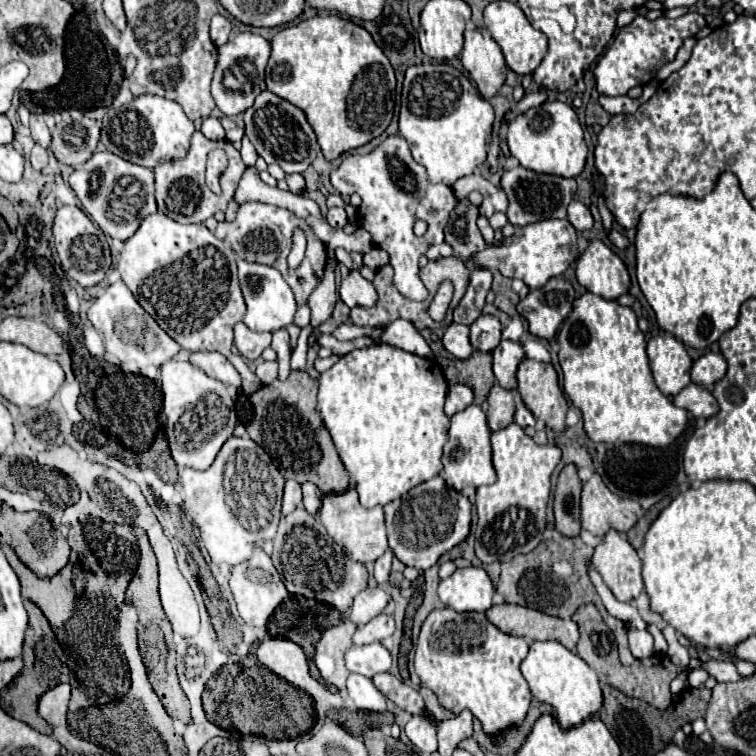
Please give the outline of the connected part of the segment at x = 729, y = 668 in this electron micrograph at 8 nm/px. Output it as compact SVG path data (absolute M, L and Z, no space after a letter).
M707 660L705 668L709 676L713 676L717 682L739 682L745 676L741 676L735 668L733 662L723 662L723 660Z

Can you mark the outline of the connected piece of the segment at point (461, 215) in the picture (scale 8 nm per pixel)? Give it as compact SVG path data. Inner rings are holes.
M459 198L445 228L445 242L463 262L469 262L475 252L485 248L485 240L475 224L477 216L477 206L473 206L467 198Z

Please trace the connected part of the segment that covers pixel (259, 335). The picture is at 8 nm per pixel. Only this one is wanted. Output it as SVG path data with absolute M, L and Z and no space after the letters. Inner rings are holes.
M243 322L235 326L235 346L239 348L241 356L255 360L269 344L271 344L271 332L253 332Z

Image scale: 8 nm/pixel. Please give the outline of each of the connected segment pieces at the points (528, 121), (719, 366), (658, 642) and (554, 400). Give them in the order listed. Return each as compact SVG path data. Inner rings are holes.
M557 100L543 102L541 106L519 114L509 124L507 146L511 156L517 158L523 168L541 174L555 174L563 178L579 176L587 158L587 144L583 140L583 130L577 114L573 112L571 106Z
M709 352L699 356L693 366L691 366L691 380L695 384L701 384L705 388L713 388L713 384L717 380L721 380L725 376L727 370L727 362L719 352Z
M649 624L647 630L653 635L655 654L665 655L668 650L668 645L659 628L654 624Z
M525 358L517 370L517 392L527 408L531 408L531 414L543 420L547 428L555 432L565 430L567 400L551 364Z

